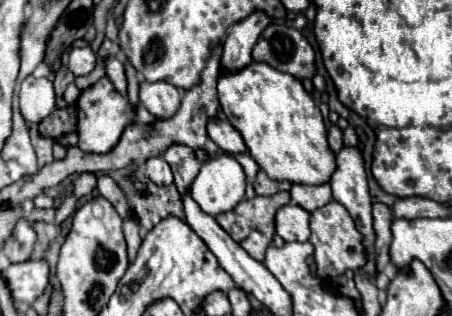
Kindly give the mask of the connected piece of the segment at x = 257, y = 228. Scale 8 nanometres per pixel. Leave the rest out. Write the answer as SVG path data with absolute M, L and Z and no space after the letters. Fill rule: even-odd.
M279 191L279 193L275 193L275 195L271 195L271 197L253 197L253 199L245 199L245 201L241 201L235 209L231 209L231 211L227 211L227 213L221 213L219 217L217 217L217 223L253 257L253 259L257 259L257 261L263 261L263 257L265 257L265 249L267 249L267 245L271 243L271 239L273 239L273 233L275 233L275 213L277 213L277 209L279 207L283 207L283 205L287 205L289 203L289 199L291 199L291 195L287 193L287 191ZM233 223L237 223L239 227L241 227L241 231L239 233L235 233L231 227L233 227Z

